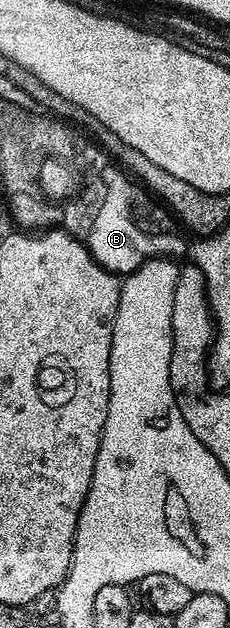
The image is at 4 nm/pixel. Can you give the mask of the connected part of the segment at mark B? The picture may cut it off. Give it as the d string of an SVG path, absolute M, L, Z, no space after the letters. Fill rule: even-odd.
M117 166L106 173L109 198L103 205L92 233L93 257L96 261L110 273L125 275L133 273L143 262L155 257L183 256L187 252L188 243L178 231L180 227L173 214L157 204L150 206L145 214L146 205L134 187L135 182L126 180L122 175Z

